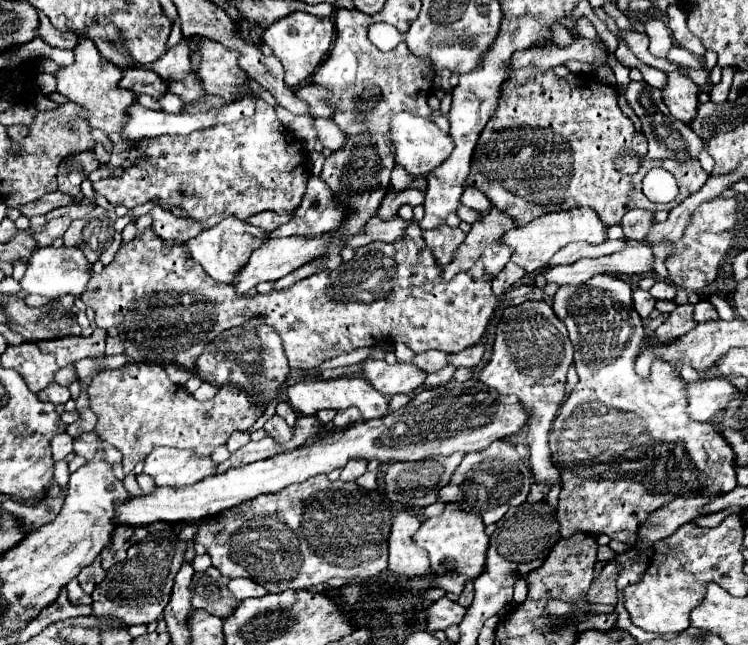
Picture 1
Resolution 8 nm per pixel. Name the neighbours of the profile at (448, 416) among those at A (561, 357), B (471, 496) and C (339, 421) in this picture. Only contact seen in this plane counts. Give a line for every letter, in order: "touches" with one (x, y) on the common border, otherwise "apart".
A: touches (506, 395)
B: touches (484, 448)
C: touches (347, 427)

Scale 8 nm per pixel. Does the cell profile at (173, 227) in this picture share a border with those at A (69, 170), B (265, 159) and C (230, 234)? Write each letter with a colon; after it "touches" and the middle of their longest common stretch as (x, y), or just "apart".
A: apart
B: touches (197, 220)
C: touches (194, 236)

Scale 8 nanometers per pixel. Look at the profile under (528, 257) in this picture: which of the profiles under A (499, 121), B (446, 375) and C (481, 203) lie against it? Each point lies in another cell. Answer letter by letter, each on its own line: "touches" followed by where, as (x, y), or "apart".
A: touches (566, 210)
B: apart
C: apart

